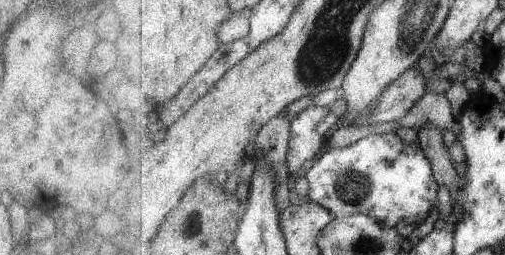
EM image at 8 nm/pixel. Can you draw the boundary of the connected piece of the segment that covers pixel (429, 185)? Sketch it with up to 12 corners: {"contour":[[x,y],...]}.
{"contour":[[397,133],[330,148],[305,174],[335,217],[420,225],[442,188]]}

